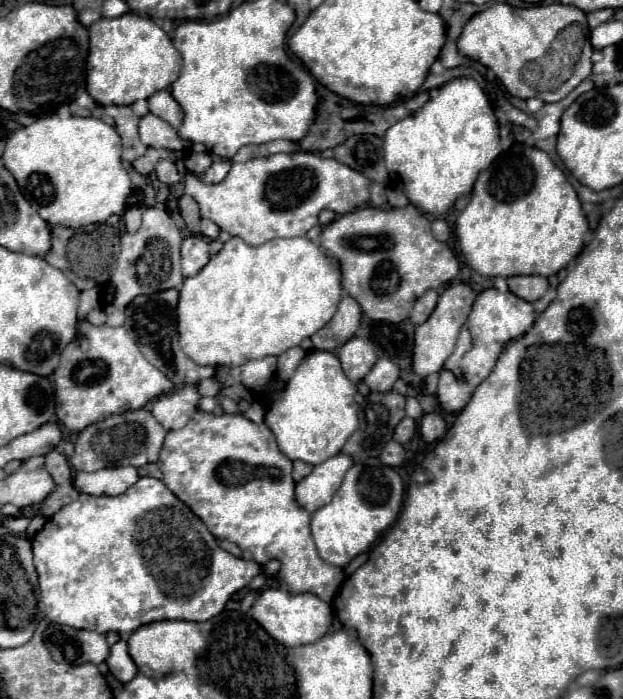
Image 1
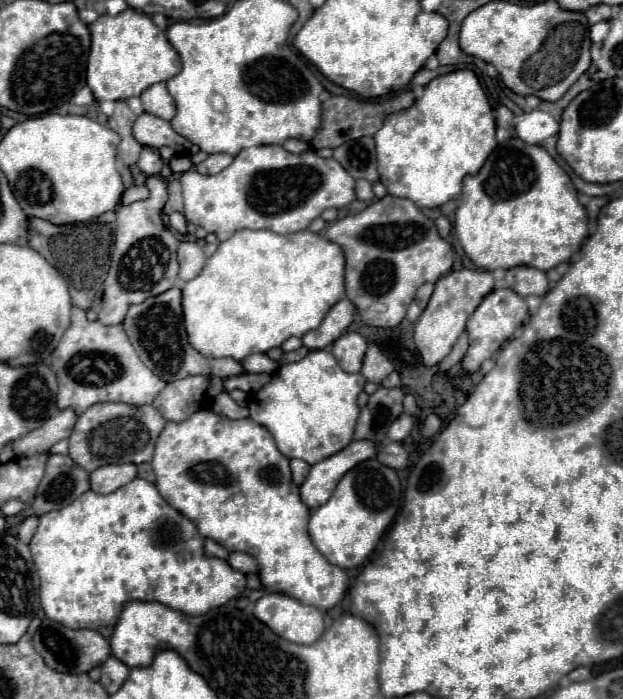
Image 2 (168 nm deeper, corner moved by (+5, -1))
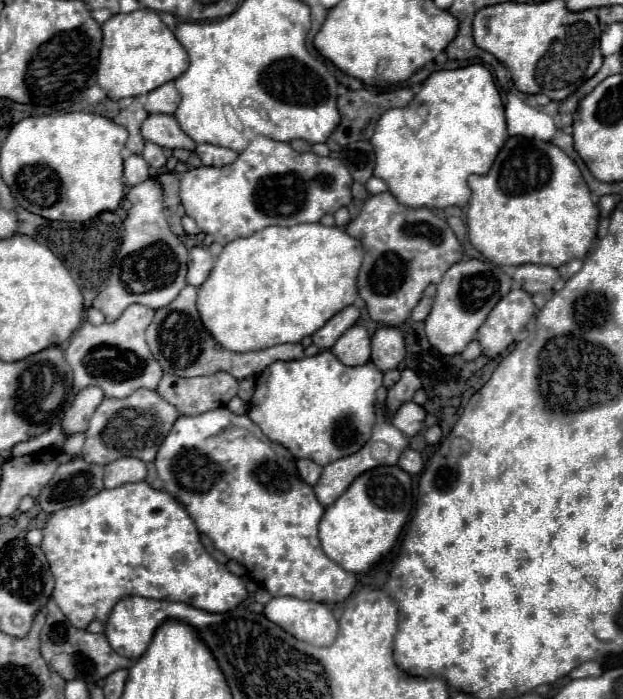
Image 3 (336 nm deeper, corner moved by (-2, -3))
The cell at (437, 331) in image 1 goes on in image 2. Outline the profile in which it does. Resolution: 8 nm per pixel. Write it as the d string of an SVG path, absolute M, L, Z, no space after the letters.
M460 269L460 271L450 271L448 275L436 281L428 307L414 323L414 343L426 367L438 365L450 353L452 345L456 343L456 339L466 327L468 315L480 305L484 295L488 295L492 289L494 289L494 277L488 271L480 273L472 269Z

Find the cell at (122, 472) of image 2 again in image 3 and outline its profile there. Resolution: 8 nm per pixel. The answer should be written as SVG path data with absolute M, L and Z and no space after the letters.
M121 457L105 467L105 487L113 489L125 483L143 481L147 475L147 467L137 457Z

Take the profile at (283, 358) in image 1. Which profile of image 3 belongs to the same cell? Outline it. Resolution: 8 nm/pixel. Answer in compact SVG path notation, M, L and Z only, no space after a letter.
M187 285L173 303L155 313L153 323L145 331L147 345L165 373L175 373L179 377L197 377L197 375L213 375L217 371L227 371L237 379L255 379L273 361L291 361L303 357L301 343L275 345L253 353L233 353L229 349L223 349L217 341L213 341L209 331L203 327L195 301L197 301L197 287Z

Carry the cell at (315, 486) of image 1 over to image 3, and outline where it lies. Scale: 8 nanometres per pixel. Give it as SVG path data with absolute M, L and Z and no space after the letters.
M379 415L379 417L377 417L377 423L375 423L375 427L373 427L371 439L369 439L357 453L353 453L353 455L349 455L349 457L343 457L343 459L337 459L337 461L333 461L333 463L329 463L329 465L323 467L321 479L319 479L317 485L313 487L313 489L315 489L315 495L317 495L317 499L319 499L319 503L325 505L325 507L331 505L331 503L335 503L335 499L341 497L341 493L345 493L345 489L347 489L361 473L365 473L365 471L369 471L369 469L375 469L375 467L379 467L379 465L397 465L399 455L401 455L407 447L409 447L409 439L407 439L397 427L393 427L389 421L385 421L383 415Z

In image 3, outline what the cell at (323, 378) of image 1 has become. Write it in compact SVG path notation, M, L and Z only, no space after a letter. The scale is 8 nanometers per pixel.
M331 351L303 357L299 361L275 361L257 377L249 417L271 441L289 449L295 459L311 459L317 465L329 465L331 461L357 453L369 441L375 423L375 393L381 387L381 379L383 373L371 361L359 367L347 367Z

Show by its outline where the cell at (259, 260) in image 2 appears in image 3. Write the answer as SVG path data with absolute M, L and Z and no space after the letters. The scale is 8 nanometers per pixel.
M305 223L305 225L293 225L293 227L277 227L277 225L265 227L263 231L257 231L251 237L235 239L235 241L225 245L225 249L221 251L221 255L215 261L215 267L213 267L209 279L199 287L197 309L199 309L201 321L203 321L205 329L215 337L217 343L221 343L225 349L237 351L237 353L257 351L257 349L265 349L265 347L273 347L273 345L281 345L281 343L299 343L303 337L309 337L317 329L321 329L321 325L325 325L325 321L329 321L329 317L333 317L337 311L345 309L345 305L351 305L355 301L355 297L357 297L357 273L361 267L361 257L363 257L361 241L357 241L355 237L349 237L345 233L345 229L339 229L335 225L325 227L321 223Z

